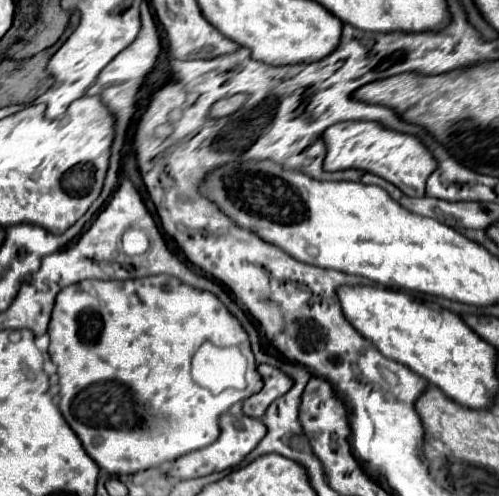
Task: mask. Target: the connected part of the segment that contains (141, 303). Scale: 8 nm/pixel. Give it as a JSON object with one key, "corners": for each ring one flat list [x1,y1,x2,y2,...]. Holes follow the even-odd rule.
{"corners":[[158,274,124,282,82,280,78,284,66,286,56,296,48,334,48,354,50,360,56,364,60,376,58,408,64,414,66,422,72,426,72,430,78,434,84,450,96,460,102,470,116,476,164,466,166,462,174,462,178,456,206,448,220,436,220,414,227,411,232,404,260,392,264,386,256,370,250,340,238,318,234,318,212,292,190,288,188,284,182,284,182,280,172,276],[206,340,212,340,216,346,238,346,246,354,250,366,244,390,224,390,220,394,212,394,208,388,202,388,202,384,196,384,192,380,190,360,200,344],[138,404,142,404,146,410,144,426]]}

